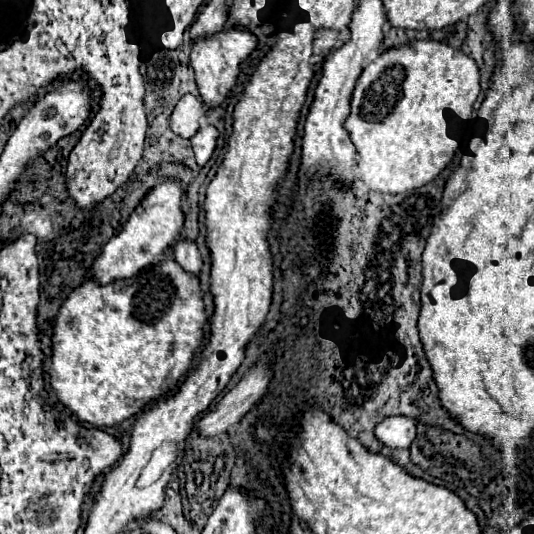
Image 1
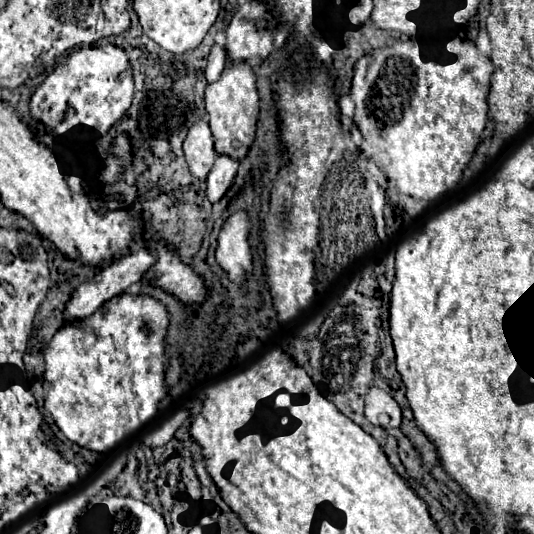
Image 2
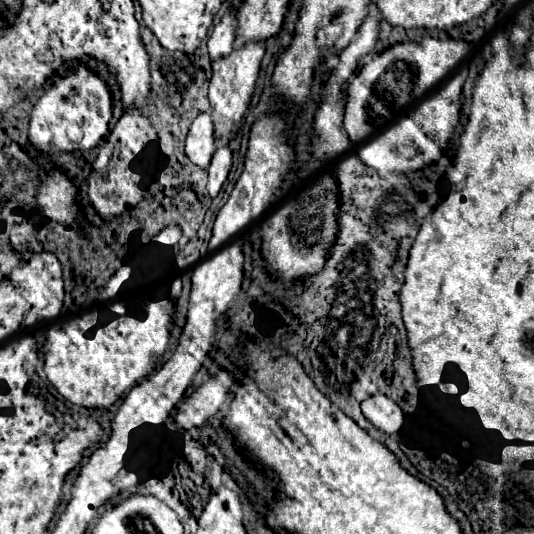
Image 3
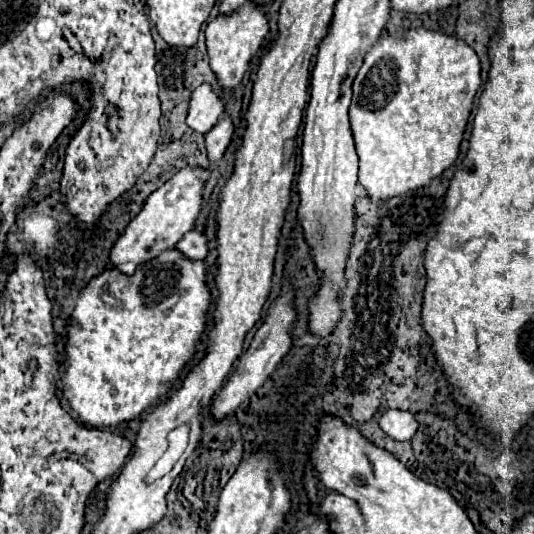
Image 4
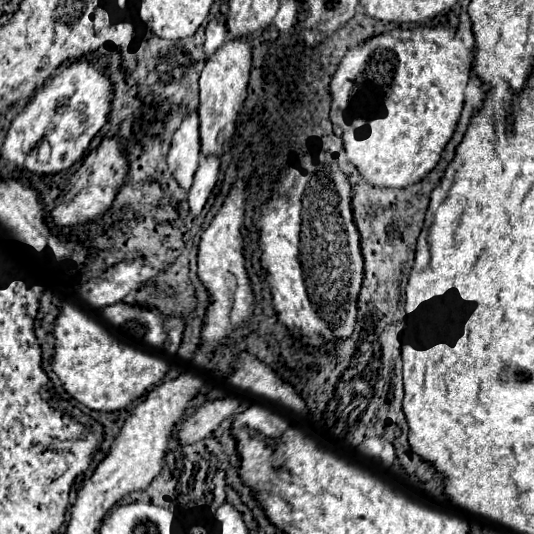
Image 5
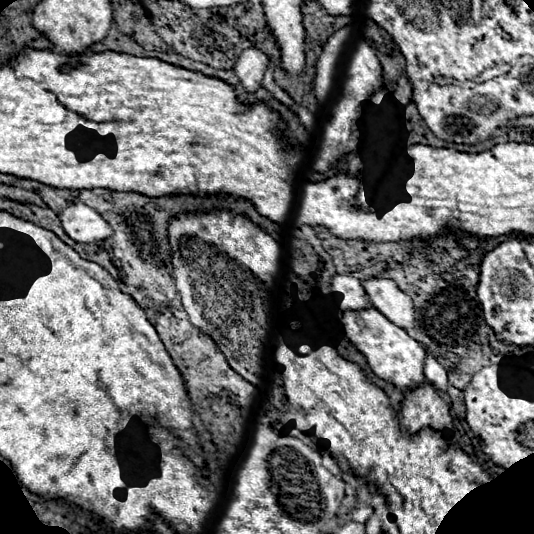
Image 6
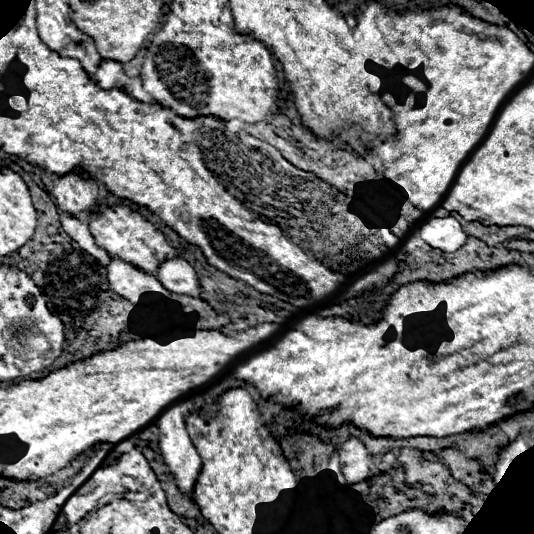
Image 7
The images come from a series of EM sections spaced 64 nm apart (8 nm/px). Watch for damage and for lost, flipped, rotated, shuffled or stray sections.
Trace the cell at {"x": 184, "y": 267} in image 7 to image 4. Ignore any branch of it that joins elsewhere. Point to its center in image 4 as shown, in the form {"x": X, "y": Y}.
{"x": 217, "y": 141}

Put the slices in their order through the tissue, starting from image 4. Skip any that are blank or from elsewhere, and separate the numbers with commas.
4, 1, 3, 5, 2, 6, 7

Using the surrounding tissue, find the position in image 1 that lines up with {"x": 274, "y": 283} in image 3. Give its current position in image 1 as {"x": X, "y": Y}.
{"x": 299, "y": 299}

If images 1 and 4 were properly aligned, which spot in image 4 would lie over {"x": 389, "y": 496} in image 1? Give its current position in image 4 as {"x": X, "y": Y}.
{"x": 392, "y": 487}

